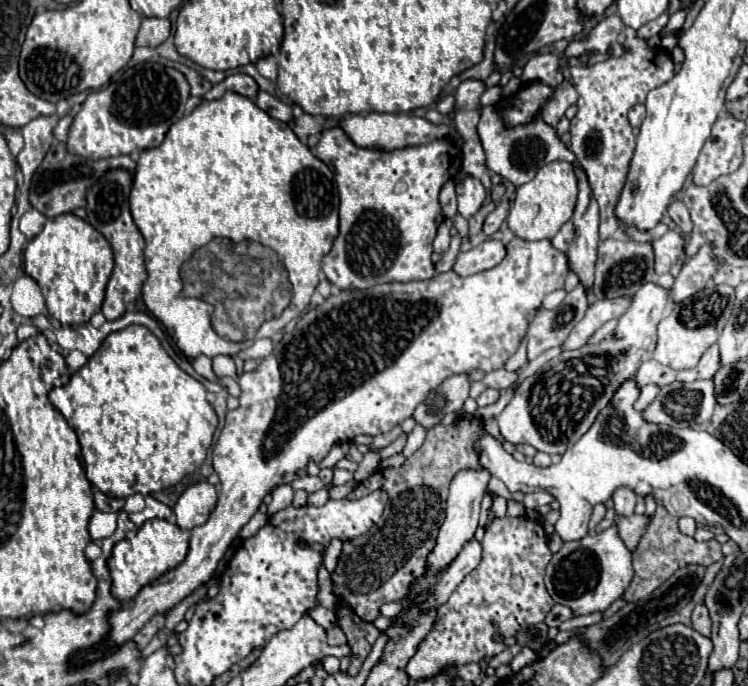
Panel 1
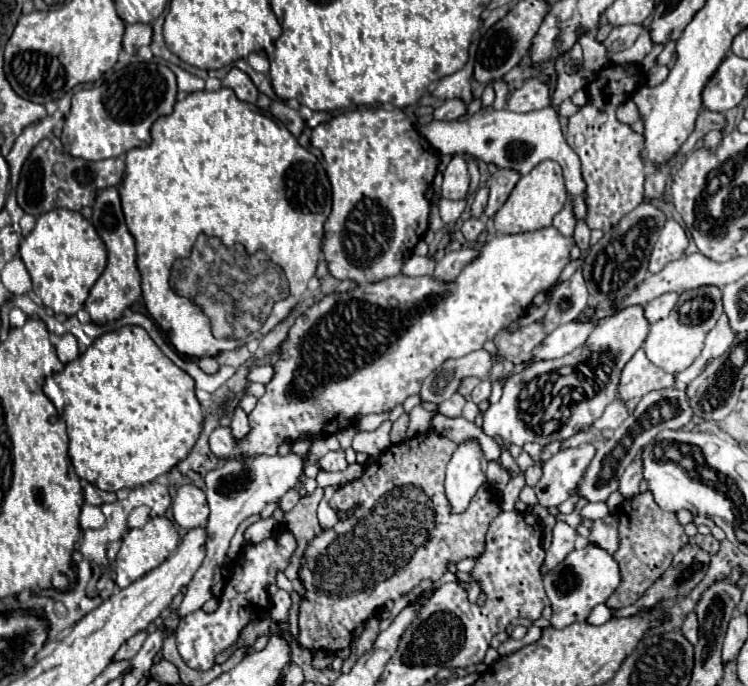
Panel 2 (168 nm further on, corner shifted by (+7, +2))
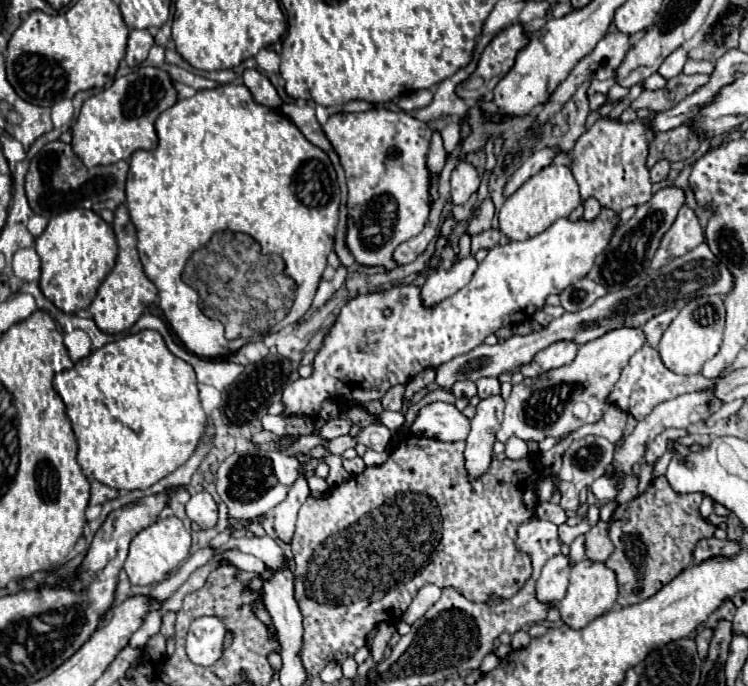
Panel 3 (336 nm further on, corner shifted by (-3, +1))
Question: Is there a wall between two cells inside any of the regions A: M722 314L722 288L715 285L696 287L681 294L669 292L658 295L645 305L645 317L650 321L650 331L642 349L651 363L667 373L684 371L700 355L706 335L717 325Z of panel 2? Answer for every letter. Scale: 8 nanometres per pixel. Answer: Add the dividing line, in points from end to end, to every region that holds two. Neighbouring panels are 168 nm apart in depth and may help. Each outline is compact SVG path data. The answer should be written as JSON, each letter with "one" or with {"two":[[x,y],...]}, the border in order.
{"A":{"two":[[680,294],[668,313],[650,324]]}}

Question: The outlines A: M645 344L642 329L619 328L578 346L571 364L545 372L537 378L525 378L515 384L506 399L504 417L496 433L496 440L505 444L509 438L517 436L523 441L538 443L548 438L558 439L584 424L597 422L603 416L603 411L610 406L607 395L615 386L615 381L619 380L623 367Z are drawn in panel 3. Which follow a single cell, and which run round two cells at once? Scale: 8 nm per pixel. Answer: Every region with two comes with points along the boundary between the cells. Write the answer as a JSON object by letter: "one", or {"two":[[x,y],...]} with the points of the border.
{"A":"one"}

